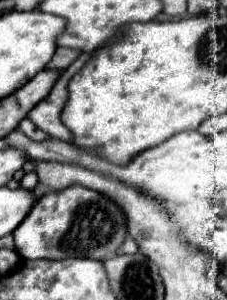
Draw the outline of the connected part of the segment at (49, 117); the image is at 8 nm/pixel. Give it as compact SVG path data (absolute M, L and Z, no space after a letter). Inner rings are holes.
M82 53L58 79L58 83L52 87L50 95L46 99L42 99L30 113L28 119L32 119L32 123L36 123L36 127L40 127L44 133L48 133L50 137L62 139L62 141L70 141L72 135L70 131L60 123L60 113L64 109L66 97L68 97L68 81L72 79L72 75L76 75L90 59L94 53Z

